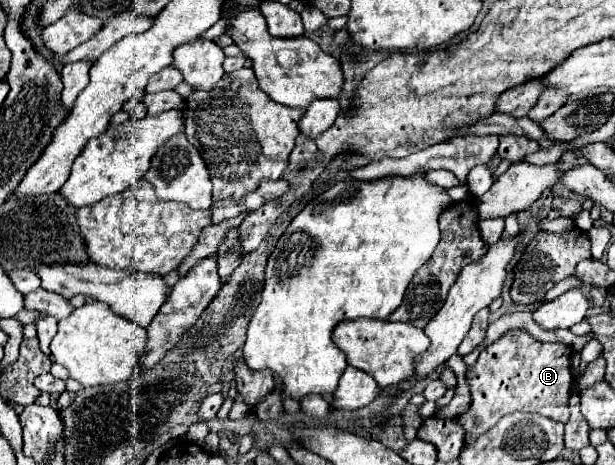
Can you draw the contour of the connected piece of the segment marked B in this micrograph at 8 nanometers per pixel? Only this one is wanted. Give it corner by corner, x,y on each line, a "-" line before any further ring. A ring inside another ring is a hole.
525,330
505,332
489,344
473,366
467,366
465,380
471,390
471,408
461,414
457,424
465,428
465,444
489,432
503,416
513,412
537,412
545,418
563,422
569,420
569,396
573,394
571,372
573,348
565,344
543,344
-
475,418
479,424
475,424

